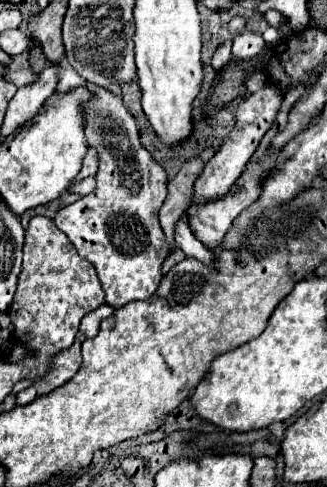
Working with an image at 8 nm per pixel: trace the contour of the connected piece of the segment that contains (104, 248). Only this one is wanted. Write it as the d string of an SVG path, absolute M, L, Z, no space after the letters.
M61 62L57 66L57 88L55 88L55 92L65 94L65 92L75 90L75 88L85 88L93 96L83 106L83 120L85 120L83 130L85 130L85 140L89 142L91 148L97 150L97 156L99 156L97 188L91 194L79 198L77 202L61 208L57 212L57 216L53 218L53 222L57 224L57 228L61 232L65 232L71 238L79 256L89 260L95 266L97 276L99 276L101 286L103 286L105 296L107 296L107 304L113 308L119 308L127 302L149 298L161 282L161 264L169 256L169 244L167 244L165 234L163 234L161 224L159 224L159 208L167 196L167 174L151 158L151 154L141 146L135 118L125 108L121 96L119 94L115 96L113 92L109 92L105 88L89 84L69 64Z

